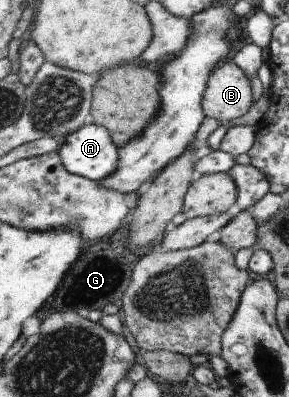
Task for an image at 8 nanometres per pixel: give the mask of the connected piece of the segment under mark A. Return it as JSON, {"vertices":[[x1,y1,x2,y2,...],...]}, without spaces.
{"vertices":[[93,123,62,138,57,151,71,174,98,182,116,173,120,161,120,147,113,142,109,129]]}

